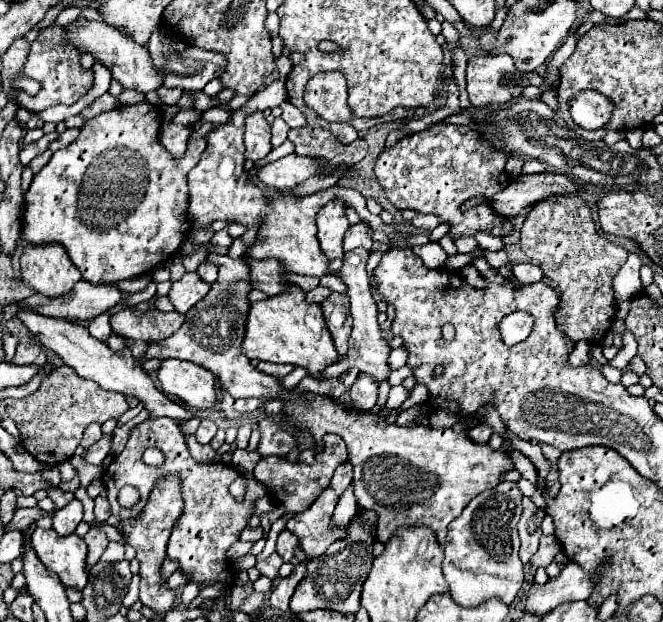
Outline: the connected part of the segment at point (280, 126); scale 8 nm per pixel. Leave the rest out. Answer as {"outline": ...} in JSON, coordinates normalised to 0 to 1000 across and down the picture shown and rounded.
{"outline":[[[418,188],[409,201],[409,230],[412,236],[415,238],[424,233],[434,222],[434,214],[436,201],[424,188]]]}

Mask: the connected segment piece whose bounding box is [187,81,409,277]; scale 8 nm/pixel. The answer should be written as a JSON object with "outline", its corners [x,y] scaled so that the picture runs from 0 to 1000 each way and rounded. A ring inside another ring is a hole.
{"outline":[[[412,130],[406,140],[388,146],[367,172],[354,175],[348,185],[348,195],[330,201],[327,207],[315,211],[309,217],[312,240],[303,249],[303,259],[285,275],[285,336],[282,349],[288,355],[288,365],[309,365],[318,355],[354,355],[373,368],[385,368],[388,381],[370,404],[373,413],[382,416],[418,416],[433,436],[448,442],[490,442],[493,432],[493,413],[487,410],[481,387],[478,387],[478,362],[475,349],[484,333],[490,333],[496,323],[517,323],[520,333],[529,333],[541,342],[548,355],[554,355],[563,370],[573,370],[584,379],[602,379],[612,383],[617,376],[602,373],[593,363],[579,360],[573,347],[564,346],[551,333],[551,317],[526,301],[493,301],[469,314],[439,314],[427,307],[403,307],[385,294],[376,291],[376,278],[370,275],[370,243],[367,243],[367,198],[370,188],[379,185],[379,178],[406,175],[412,169],[424,169],[433,159],[430,133]]]}

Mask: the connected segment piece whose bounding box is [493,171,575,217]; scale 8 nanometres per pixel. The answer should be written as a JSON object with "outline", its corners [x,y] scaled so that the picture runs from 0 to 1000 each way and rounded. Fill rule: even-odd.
{"outline":[[[825,275],[813,281],[783,281],[765,304],[744,314],[744,339],[759,349],[777,349],[786,336],[816,320],[852,310],[867,310],[867,297],[852,281]]]}

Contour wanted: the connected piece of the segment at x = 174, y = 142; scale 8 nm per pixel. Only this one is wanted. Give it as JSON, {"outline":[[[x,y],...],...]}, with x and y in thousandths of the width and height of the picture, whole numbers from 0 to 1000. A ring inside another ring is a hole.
{"outline":[[[246,201],[243,207],[243,230],[246,236],[267,256],[273,256],[282,243],[282,223],[285,223],[288,204],[282,201]]]}

